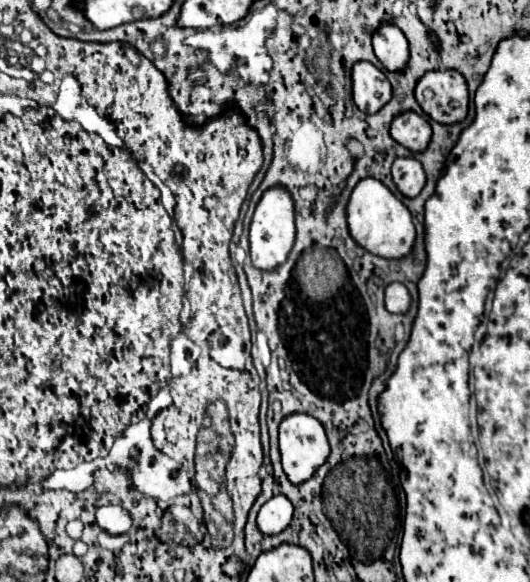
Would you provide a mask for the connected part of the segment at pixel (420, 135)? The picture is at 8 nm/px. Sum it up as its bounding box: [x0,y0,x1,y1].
[390,111,430,151]

